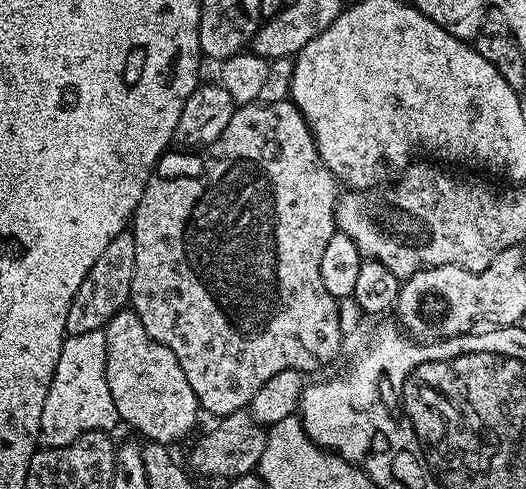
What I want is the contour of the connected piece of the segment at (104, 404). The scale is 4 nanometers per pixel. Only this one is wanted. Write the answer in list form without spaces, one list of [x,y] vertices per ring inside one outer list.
[[[105,329],[67,336],[44,400],[44,412],[40,412],[39,443],[43,447],[67,446],[84,432],[113,431],[113,426],[119,422],[116,404],[112,404],[112,392],[108,392]]]

